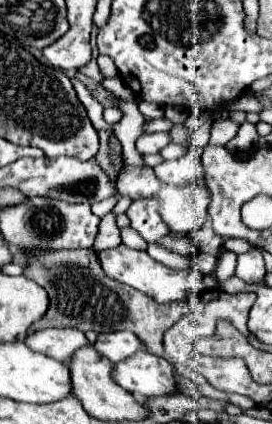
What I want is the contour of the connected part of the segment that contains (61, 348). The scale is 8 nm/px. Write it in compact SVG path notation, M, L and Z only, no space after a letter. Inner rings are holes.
M42 329L36 333L28 333L24 341L30 349L40 351L56 361L70 363L72 355L88 345L88 339L78 329Z

